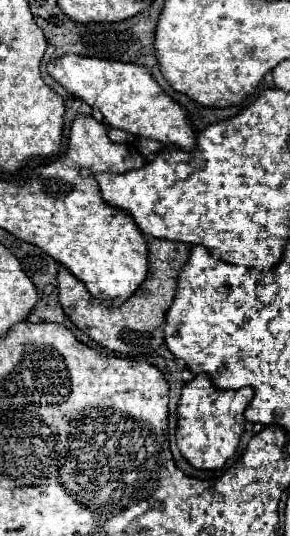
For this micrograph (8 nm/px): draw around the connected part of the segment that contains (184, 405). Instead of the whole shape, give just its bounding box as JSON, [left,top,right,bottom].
[177,376,255,470]

